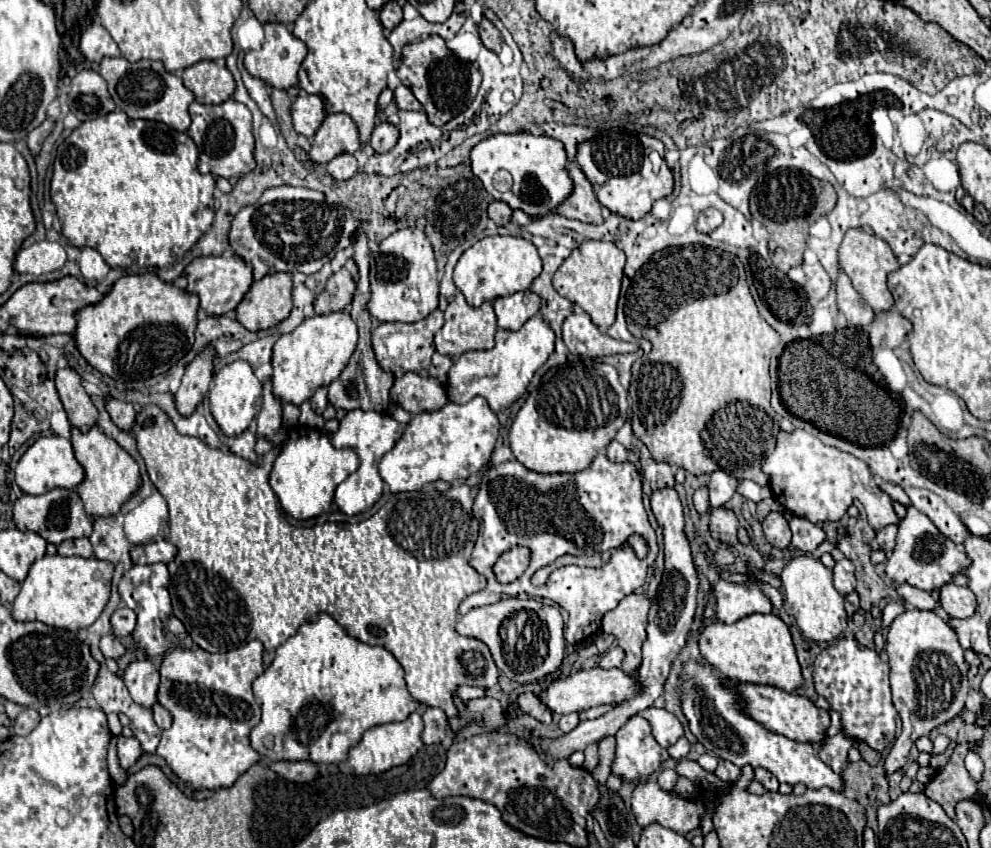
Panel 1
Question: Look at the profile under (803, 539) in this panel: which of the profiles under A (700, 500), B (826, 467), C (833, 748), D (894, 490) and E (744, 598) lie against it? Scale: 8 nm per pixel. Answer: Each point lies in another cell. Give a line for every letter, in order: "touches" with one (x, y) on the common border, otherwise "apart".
A: apart
B: touches (807, 519)
C: apart
D: apart
E: apart

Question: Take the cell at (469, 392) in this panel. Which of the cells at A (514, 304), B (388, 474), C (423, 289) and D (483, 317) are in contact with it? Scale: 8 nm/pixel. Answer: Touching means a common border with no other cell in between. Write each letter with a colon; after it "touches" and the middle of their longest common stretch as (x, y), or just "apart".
A: touches (516, 329)
B: touches (472, 398)
C: apart
D: touches (479, 349)

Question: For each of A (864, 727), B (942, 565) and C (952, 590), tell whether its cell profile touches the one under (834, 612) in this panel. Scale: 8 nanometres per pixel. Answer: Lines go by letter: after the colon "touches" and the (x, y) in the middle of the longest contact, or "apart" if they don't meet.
A: touches (834, 639)
B: apart
C: apart

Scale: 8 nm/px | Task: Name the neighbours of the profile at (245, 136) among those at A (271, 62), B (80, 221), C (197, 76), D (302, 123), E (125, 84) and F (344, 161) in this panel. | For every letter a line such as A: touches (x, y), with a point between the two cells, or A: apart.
A: apart
B: touches (198, 157)
C: touches (212, 104)
D: apart
E: touches (189, 114)
F: apart

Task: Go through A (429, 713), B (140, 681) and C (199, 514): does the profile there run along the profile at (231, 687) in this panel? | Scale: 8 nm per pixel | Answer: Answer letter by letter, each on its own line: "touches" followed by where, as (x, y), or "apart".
A: apart
B: touches (159, 683)
C: touches (237, 648)

